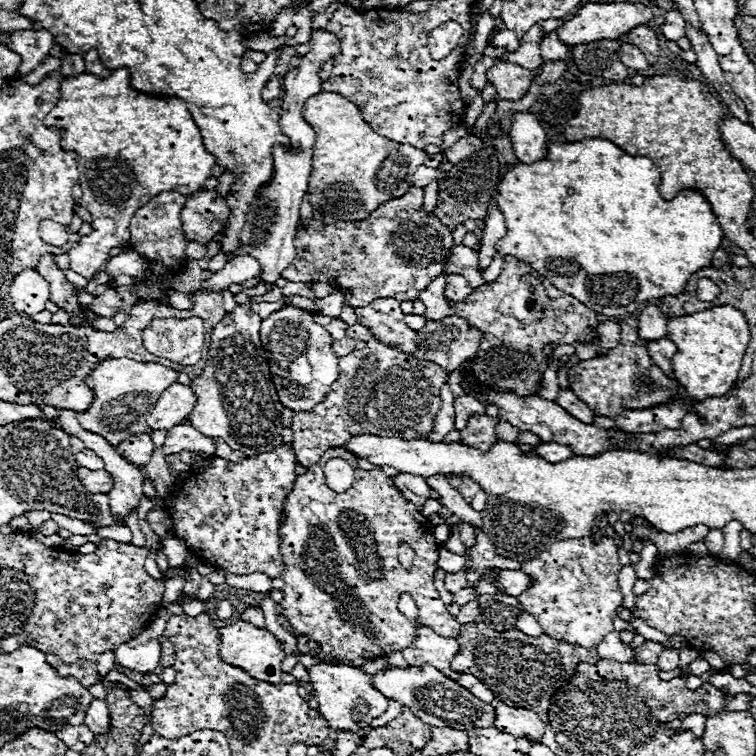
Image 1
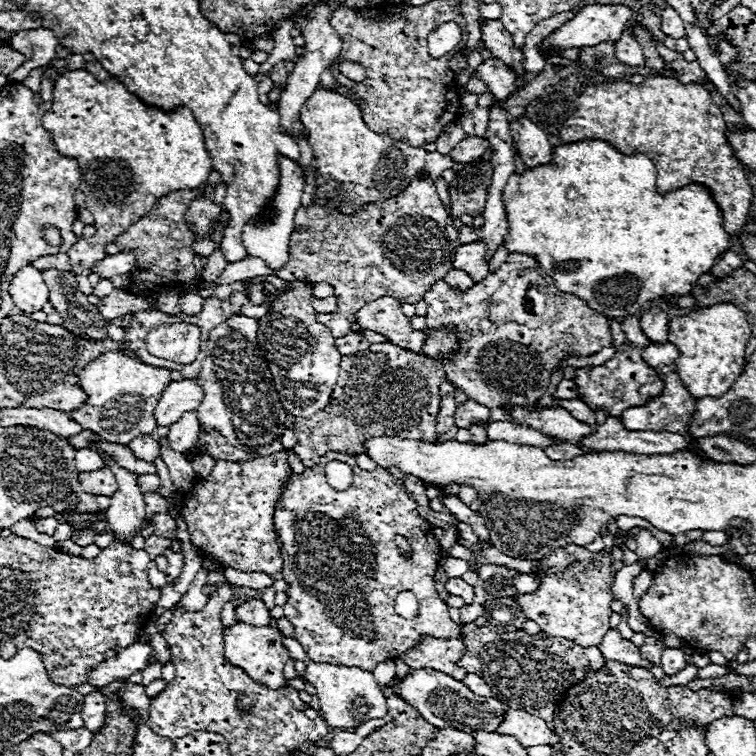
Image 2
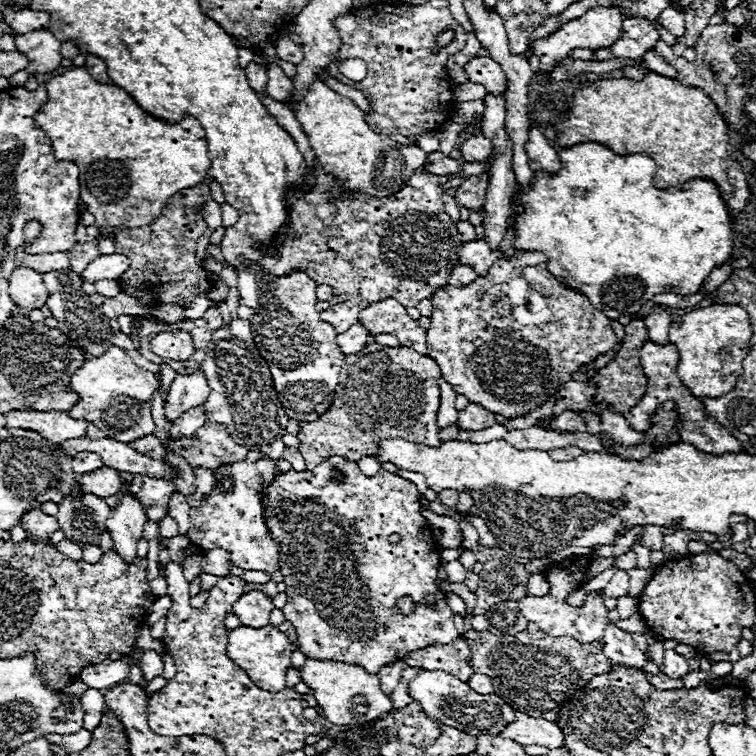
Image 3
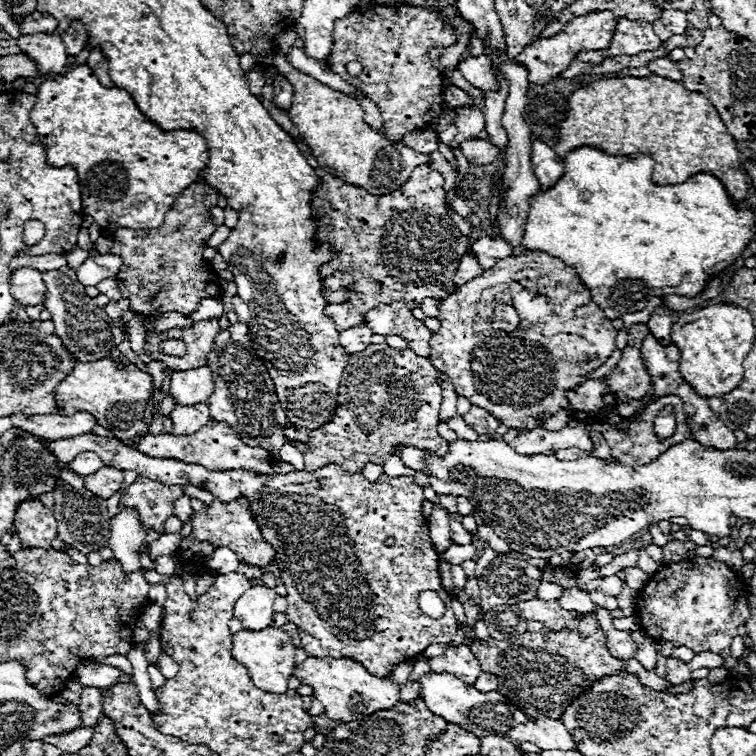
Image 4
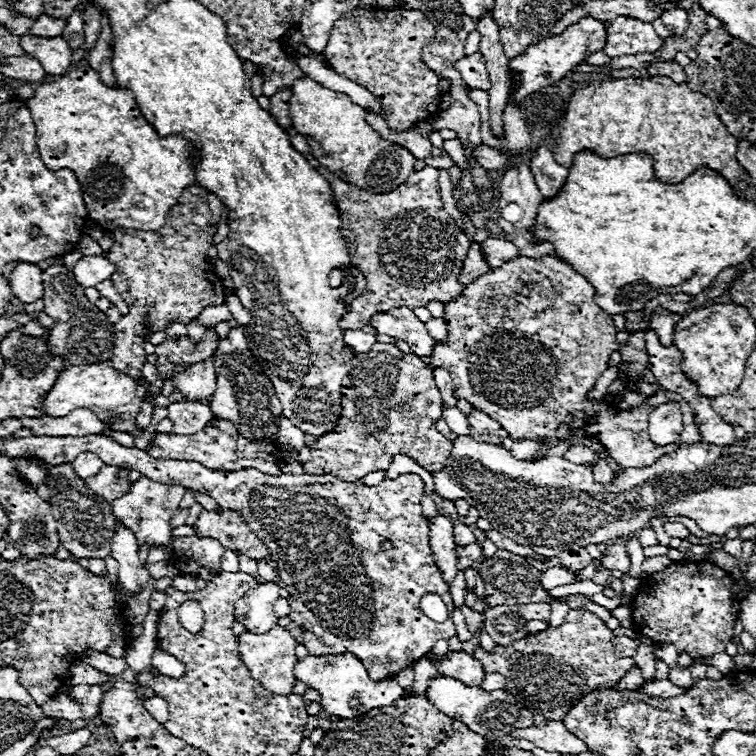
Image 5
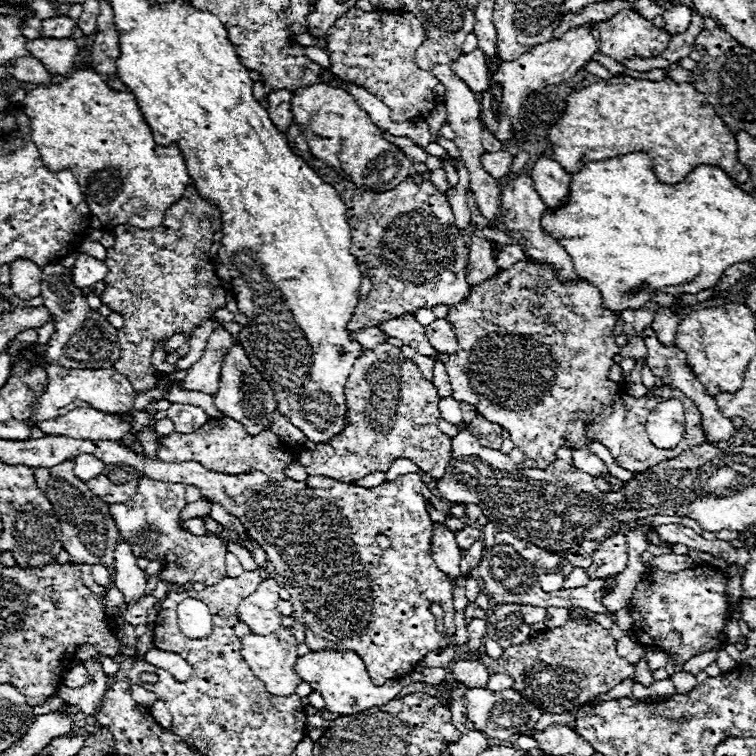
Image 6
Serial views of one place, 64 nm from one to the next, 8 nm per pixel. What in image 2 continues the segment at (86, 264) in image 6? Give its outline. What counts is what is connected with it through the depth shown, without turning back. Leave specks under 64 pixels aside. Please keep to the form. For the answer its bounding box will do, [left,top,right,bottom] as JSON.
[94,252,136,278]

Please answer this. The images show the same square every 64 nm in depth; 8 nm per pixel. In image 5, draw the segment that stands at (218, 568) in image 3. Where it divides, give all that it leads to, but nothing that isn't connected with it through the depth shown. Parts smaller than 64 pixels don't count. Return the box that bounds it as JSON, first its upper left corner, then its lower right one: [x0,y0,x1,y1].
[220,550,240,570]

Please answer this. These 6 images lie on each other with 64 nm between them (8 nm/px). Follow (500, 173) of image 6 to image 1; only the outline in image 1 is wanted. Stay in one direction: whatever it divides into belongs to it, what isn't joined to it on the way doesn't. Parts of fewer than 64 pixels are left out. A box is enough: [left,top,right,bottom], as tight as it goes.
[442,136,482,164]

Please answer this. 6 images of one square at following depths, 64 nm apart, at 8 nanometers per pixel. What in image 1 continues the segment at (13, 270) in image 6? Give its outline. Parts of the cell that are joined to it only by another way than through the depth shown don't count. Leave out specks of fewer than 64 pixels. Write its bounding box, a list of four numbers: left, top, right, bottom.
[10,268,50,316]

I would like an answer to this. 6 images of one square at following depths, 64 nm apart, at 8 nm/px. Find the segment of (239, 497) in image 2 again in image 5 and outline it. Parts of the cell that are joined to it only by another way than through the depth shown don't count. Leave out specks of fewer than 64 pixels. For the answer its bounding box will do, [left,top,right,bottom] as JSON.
[196,510,270,562]

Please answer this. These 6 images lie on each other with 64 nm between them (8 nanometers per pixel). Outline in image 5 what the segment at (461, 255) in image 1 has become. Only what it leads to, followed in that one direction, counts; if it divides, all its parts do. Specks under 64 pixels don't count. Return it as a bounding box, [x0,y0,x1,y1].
[480,238,518,268]

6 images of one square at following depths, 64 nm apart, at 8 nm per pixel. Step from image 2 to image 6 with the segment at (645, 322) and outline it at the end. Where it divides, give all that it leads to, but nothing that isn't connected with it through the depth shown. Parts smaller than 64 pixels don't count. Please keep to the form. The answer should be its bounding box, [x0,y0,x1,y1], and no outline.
[650,308,680,346]

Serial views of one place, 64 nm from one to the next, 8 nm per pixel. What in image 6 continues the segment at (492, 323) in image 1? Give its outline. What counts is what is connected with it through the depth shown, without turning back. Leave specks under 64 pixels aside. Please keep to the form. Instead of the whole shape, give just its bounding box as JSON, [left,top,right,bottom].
[436,260,706,472]

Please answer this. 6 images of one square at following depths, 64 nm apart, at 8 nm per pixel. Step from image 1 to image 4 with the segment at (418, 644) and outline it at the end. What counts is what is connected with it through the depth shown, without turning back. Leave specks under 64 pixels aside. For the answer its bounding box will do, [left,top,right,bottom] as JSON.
[410,644,482,684]

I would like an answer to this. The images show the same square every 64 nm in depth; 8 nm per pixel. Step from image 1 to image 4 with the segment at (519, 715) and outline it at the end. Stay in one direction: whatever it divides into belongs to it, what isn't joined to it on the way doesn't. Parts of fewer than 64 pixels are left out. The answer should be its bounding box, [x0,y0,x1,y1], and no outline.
[506,718,574,750]

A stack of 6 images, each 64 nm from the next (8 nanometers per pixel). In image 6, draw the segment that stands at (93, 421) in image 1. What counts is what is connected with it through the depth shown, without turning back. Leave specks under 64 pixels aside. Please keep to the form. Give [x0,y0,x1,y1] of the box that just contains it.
[26,364,138,426]

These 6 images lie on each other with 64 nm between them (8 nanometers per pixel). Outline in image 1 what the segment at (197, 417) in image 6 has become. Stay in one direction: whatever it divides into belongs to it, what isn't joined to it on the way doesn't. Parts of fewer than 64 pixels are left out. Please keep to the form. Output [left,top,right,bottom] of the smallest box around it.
[162,422,216,456]

